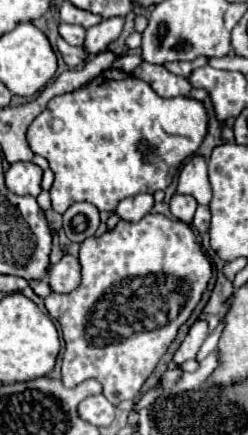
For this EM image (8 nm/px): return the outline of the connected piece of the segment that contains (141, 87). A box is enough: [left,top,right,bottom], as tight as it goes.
[26,69,208,213]

